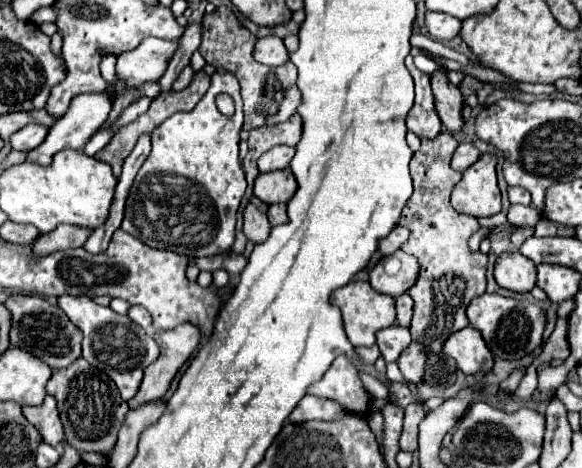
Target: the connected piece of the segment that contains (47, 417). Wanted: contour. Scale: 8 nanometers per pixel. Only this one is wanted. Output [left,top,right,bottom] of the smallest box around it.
[22,396,64,446]

